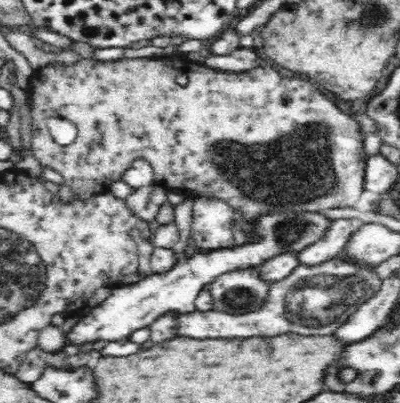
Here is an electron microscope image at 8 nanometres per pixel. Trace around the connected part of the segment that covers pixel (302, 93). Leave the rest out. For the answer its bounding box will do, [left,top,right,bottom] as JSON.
[27,53,368,229]

